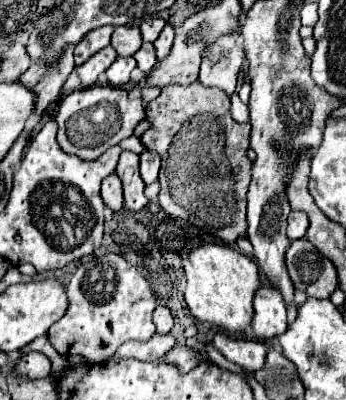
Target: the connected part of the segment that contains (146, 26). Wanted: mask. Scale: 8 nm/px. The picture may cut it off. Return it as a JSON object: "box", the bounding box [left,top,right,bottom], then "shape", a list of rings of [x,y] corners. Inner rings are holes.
{"box":[141,18,167,42],"shape":[[[147,18],[147,20],[141,24],[143,40],[145,40],[145,42],[155,42],[165,24],[167,24],[167,22],[161,20],[161,18]]]}

